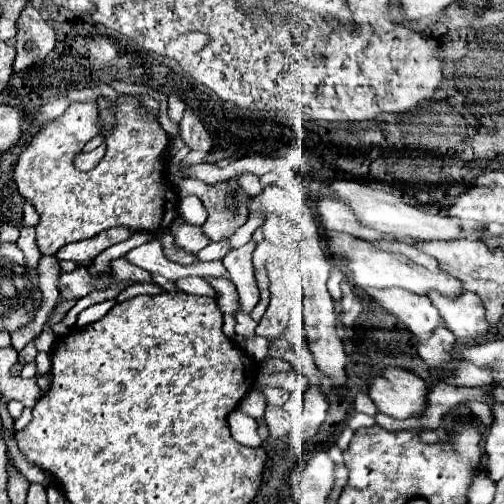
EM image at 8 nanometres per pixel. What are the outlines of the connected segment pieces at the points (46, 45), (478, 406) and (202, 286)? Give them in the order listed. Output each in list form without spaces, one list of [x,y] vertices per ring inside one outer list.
[[[27,4],[17,20],[17,58],[13,62],[13,70],[19,72],[39,60],[43,60],[55,46],[55,30],[53,26],[41,18],[39,10]]]
[[[467,402],[471,412],[475,414],[475,418],[479,418],[483,424],[491,424],[491,414],[489,414],[489,406],[483,404],[483,402]]]
[[[181,278],[181,280],[175,280],[173,282],[175,288],[179,292],[185,292],[185,294],[193,294],[193,296],[213,296],[213,288],[201,280],[201,278]]]

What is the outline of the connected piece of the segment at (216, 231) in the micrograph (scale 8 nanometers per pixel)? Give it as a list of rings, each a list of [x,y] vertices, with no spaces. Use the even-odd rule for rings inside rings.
[[[181,180],[177,186],[193,186],[207,210],[207,222],[201,226],[203,234],[211,242],[229,238],[239,226],[247,222],[245,202],[249,200],[235,180],[219,182],[215,186],[203,184],[201,180]]]

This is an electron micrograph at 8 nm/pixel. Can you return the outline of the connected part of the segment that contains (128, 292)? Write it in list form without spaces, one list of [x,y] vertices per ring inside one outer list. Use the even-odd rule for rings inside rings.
[[[137,282],[137,284],[131,284],[125,290],[121,290],[115,300],[117,302],[125,302],[125,300],[135,298],[139,294],[161,294],[161,292],[163,292],[163,288],[157,286],[157,284],[153,284],[153,282]]]

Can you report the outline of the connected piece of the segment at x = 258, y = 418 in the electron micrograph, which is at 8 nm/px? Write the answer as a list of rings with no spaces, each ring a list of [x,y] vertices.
[[[251,390],[251,392],[241,400],[239,410],[241,410],[241,412],[245,412],[247,416],[251,416],[251,418],[257,422],[257,426],[261,428],[261,436],[263,436],[263,440],[265,440],[265,438],[269,436],[269,432],[267,432],[267,428],[265,428],[265,424],[263,424],[265,398],[263,398],[257,390]]]

